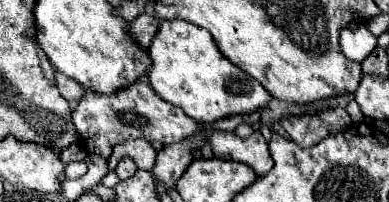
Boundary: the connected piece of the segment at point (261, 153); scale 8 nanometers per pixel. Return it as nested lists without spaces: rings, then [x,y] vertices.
[[[211,129],[207,135],[207,143],[211,145],[211,151],[217,159],[229,159],[239,161],[255,169],[257,175],[265,175],[273,169],[273,157],[269,153],[267,141],[259,131],[255,131],[251,137],[241,139],[235,133],[225,133]]]

